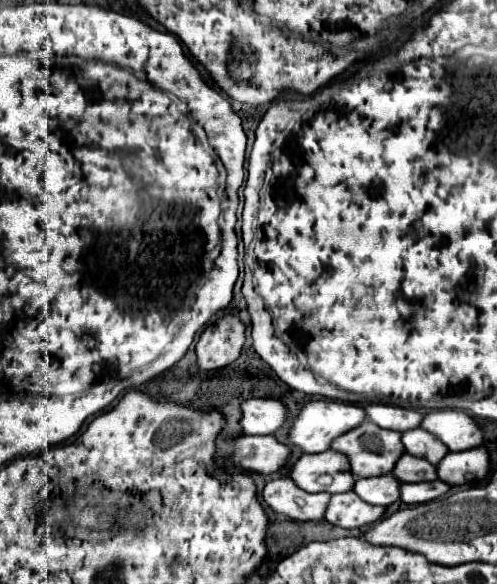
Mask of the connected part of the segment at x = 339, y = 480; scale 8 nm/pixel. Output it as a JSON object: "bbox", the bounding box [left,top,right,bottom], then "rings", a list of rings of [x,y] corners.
{"bbox":[286,449,354,493],"rings":[[[330,449],[316,455],[302,455],[288,469],[286,477],[308,493],[344,493],[354,485],[354,475],[346,471],[346,459],[334,455]]]}

